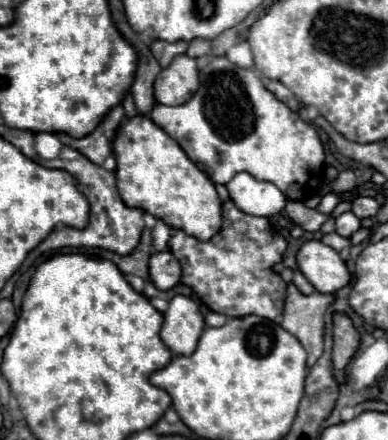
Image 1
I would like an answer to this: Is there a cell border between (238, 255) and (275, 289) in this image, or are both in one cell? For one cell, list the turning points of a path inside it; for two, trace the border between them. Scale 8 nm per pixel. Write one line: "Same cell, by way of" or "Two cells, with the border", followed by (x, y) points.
Same cell, by way of (265, 283)

